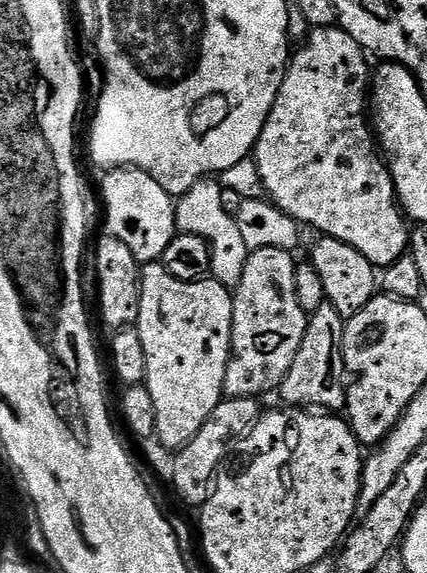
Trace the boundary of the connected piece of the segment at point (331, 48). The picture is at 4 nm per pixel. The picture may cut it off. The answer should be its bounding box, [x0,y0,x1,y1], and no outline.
[253,27,409,267]

